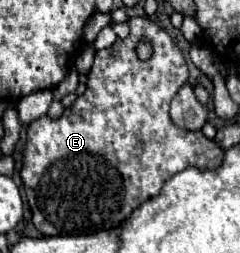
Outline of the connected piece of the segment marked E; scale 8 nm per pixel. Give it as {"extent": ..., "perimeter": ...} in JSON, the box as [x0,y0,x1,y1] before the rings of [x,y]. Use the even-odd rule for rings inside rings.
{"extent":[21,17,224,235],"perimeter":[[[131,17],[129,25],[131,35],[127,39],[117,39],[111,47],[95,53],[91,73],[87,75],[87,95],[77,97],[73,105],[65,107],[59,119],[43,115],[27,127],[21,181],[23,187],[35,189],[25,191],[25,195],[33,213],[31,221],[43,235],[89,235],[111,229],[123,223],[141,203],[159,195],[163,183],[175,173],[187,169],[189,165],[199,169],[215,169],[223,161],[224,151],[215,141],[207,139],[201,131],[177,127],[169,117],[169,103],[189,77],[187,63],[179,47],[151,19]],[[139,41],[149,41],[153,45],[151,59],[141,61],[137,57],[135,49]]]}

